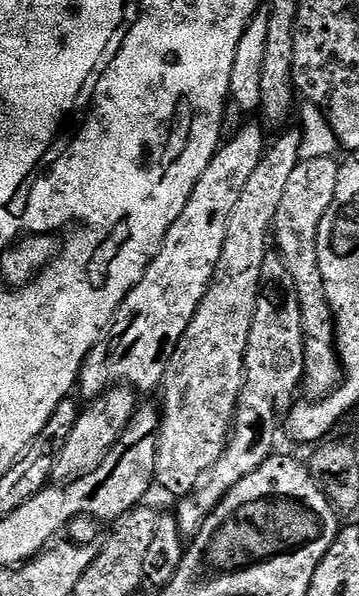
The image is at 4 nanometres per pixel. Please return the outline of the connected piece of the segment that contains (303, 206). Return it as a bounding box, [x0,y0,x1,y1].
[273,156,343,397]

